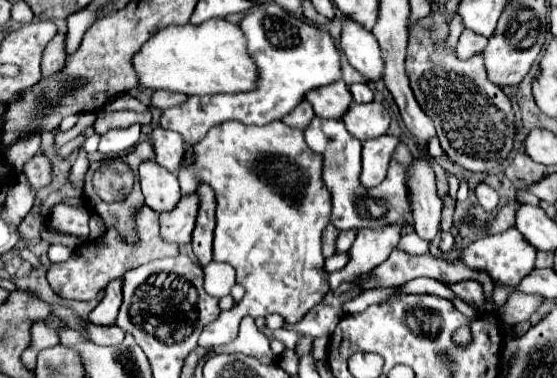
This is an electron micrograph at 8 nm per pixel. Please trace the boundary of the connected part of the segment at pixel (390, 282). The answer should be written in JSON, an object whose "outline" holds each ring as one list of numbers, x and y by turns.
{"outline":[[394,249,390,253,390,257,378,265,372,273,372,281,368,281,368,289,384,289,384,287,398,287,398,285,404,285,406,281,410,279,416,279,416,277,432,277,432,279,440,279,442,283,450,285,450,283,456,283,456,281,462,281,462,279,474,279,482,283,483,290,485,291,485,297,493,298,493,289,494,289,494,301,488,302,488,313,494,311,498,313,499,307,497,305,504,305,506,297,508,297,508,289,502,289,502,287,494,287,491,278,485,273,478,273,475,271,470,271,468,267,464,267,460,261,456,265,450,265,442,259,434,259,432,255,420,255,420,257,412,257,412,255,406,255,404,251,398,251]]}

